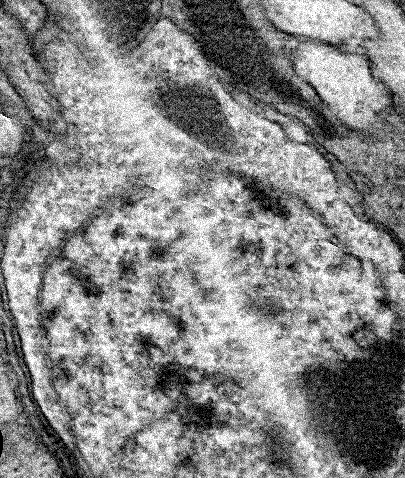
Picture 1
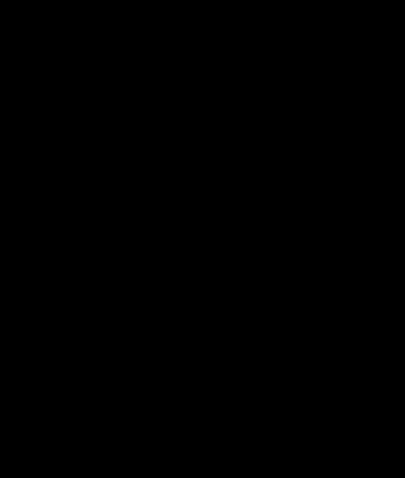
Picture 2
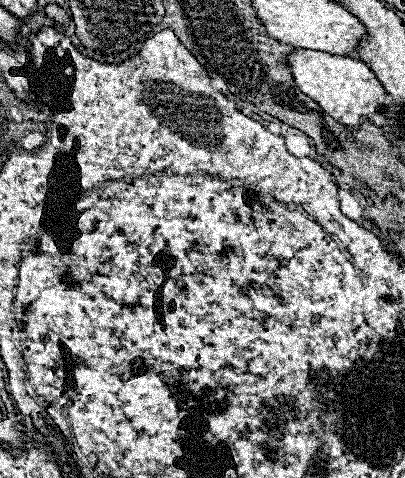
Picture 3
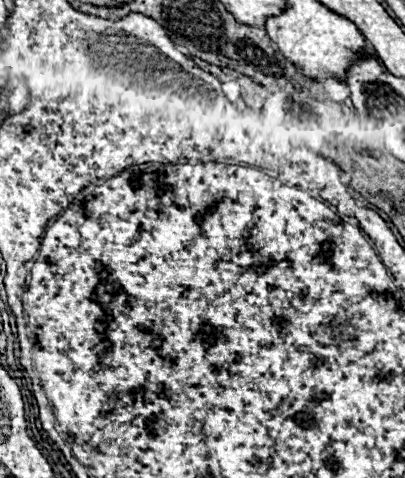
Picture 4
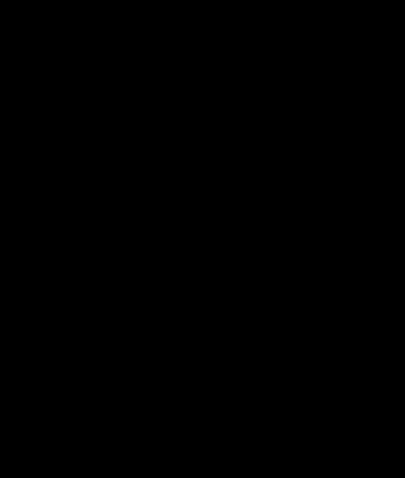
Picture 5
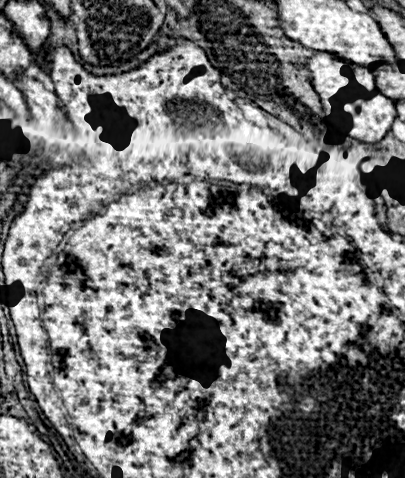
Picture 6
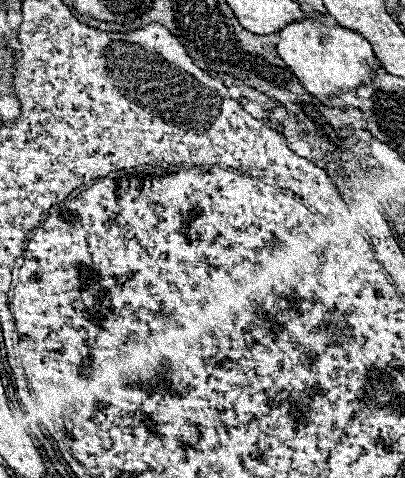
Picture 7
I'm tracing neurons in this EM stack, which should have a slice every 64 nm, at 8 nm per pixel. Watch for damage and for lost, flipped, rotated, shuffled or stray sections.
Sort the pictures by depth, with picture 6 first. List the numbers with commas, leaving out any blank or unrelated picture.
6, 1, 3, 7, 4

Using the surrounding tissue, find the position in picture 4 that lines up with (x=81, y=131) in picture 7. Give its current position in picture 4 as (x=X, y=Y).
(x=97, y=128)

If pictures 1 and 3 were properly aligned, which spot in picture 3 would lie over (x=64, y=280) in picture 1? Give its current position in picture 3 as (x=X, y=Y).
(x=40, y=275)

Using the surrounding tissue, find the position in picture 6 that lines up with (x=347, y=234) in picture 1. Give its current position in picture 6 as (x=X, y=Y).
(x=371, y=245)

